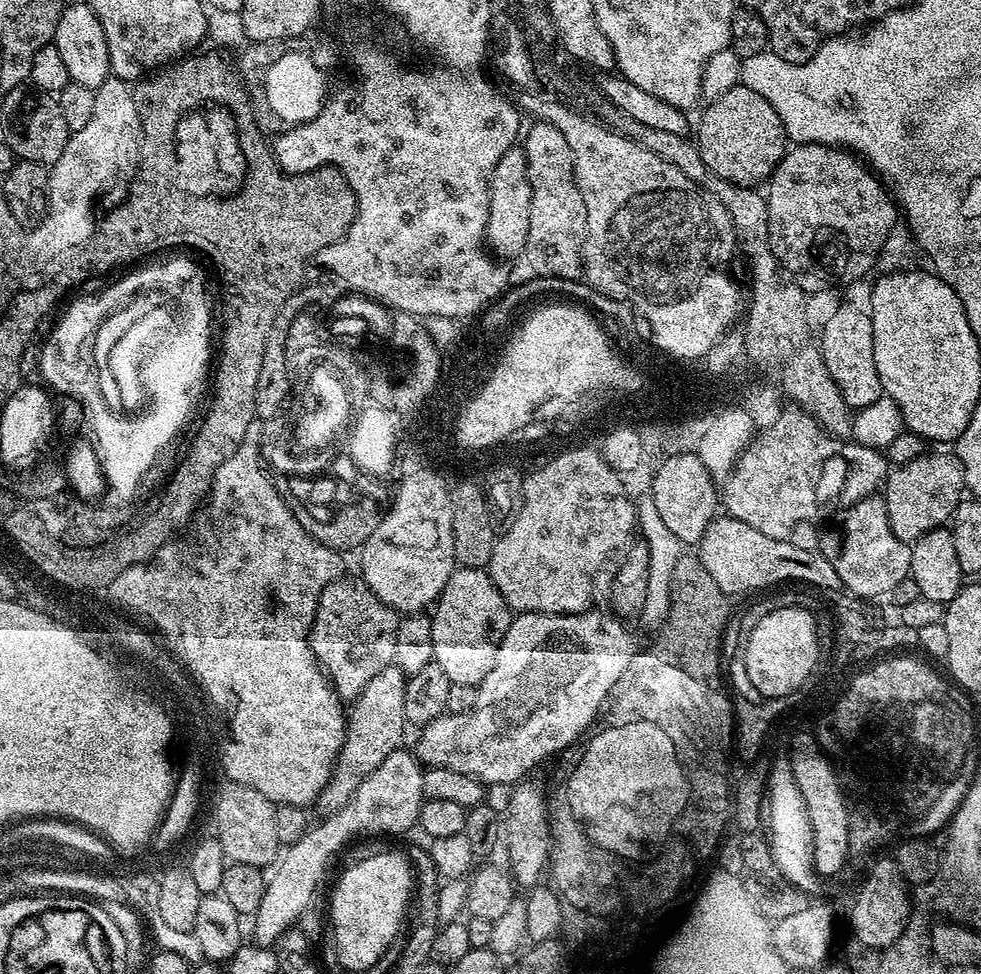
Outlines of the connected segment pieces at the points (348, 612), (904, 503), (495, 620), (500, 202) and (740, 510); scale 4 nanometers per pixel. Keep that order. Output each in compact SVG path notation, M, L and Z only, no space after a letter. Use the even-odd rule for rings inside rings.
M355 579L334 580L320 591L316 620L310 629L312 653L344 702L355 700L374 674L393 663L398 625L396 609L381 602L363 579Z
M931 452L893 467L882 487L890 528L900 540L914 542L930 530L945 527L965 495L964 467L959 459L952 454Z
M457 567L431 609L430 617L433 630L432 659L434 663L442 666L442 670L446 670L446 678L450 678L452 683L479 686L482 678L486 678L486 674L490 674L496 661L498 646L506 634L508 623L513 618L513 613L502 598L498 586L494 586L492 577L483 568Z
M513 146L498 162L488 182L488 231L486 244L493 253L516 256L525 251L530 234L530 204L532 202L532 182L528 177L528 159L525 149Z
M796 412L786 414L742 460L728 485L728 500L724 504L730 506L726 512L767 537L787 539L790 530L798 523L810 520L816 506L820 506L824 496L832 492L832 482L826 486L826 478L822 478L826 452L828 456L836 456L836 444L830 442L812 420Z

